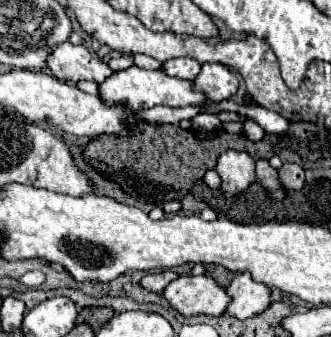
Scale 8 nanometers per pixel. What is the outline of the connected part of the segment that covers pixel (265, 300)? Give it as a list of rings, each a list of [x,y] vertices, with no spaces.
[[[244,272],[232,280],[226,292],[232,296],[232,302],[226,312],[238,320],[254,318],[272,304],[270,288],[256,282],[250,274],[244,274]]]

